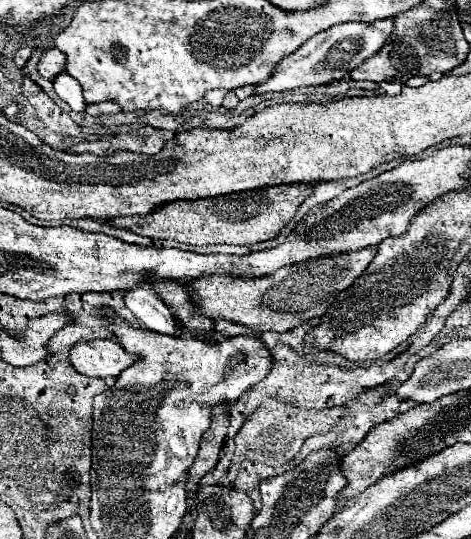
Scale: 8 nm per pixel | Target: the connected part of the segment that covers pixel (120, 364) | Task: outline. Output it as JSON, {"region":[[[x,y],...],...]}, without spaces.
{"region":[[[95,340],[95,342],[77,342],[69,350],[69,362],[79,374],[85,376],[119,376],[129,368],[137,358],[125,352],[115,340]]]}

